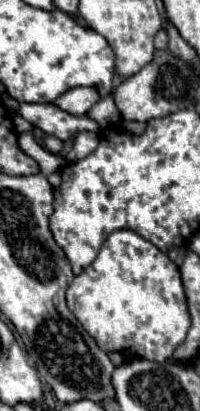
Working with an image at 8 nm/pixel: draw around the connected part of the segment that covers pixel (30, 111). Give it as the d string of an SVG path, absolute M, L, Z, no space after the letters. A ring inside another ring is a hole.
M21 103L17 113L27 121L31 121L35 127L63 141L77 135L81 127L99 127L89 117L75 117L53 103Z

